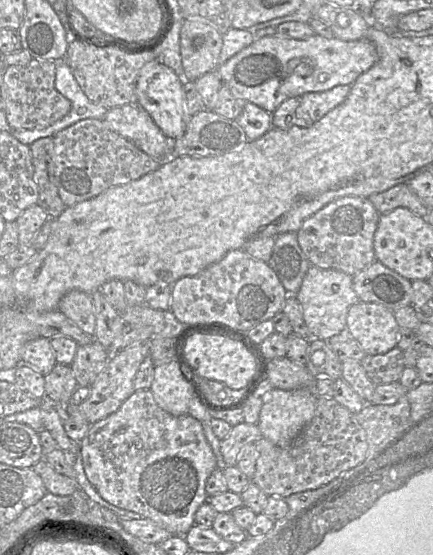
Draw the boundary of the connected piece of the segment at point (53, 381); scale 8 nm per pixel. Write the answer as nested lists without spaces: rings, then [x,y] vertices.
[[[57,363],[45,376],[45,396],[59,406],[68,404],[78,387],[70,366]]]

